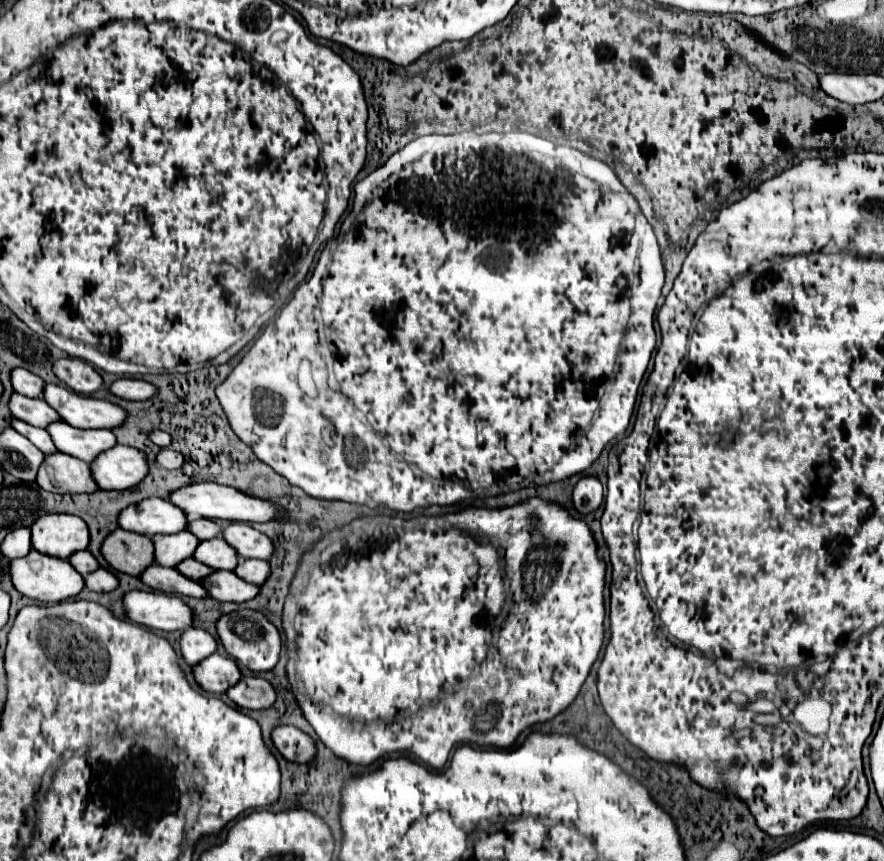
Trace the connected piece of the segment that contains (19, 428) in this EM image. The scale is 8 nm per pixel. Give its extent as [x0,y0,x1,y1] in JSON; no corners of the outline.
[12,420,58,454]

